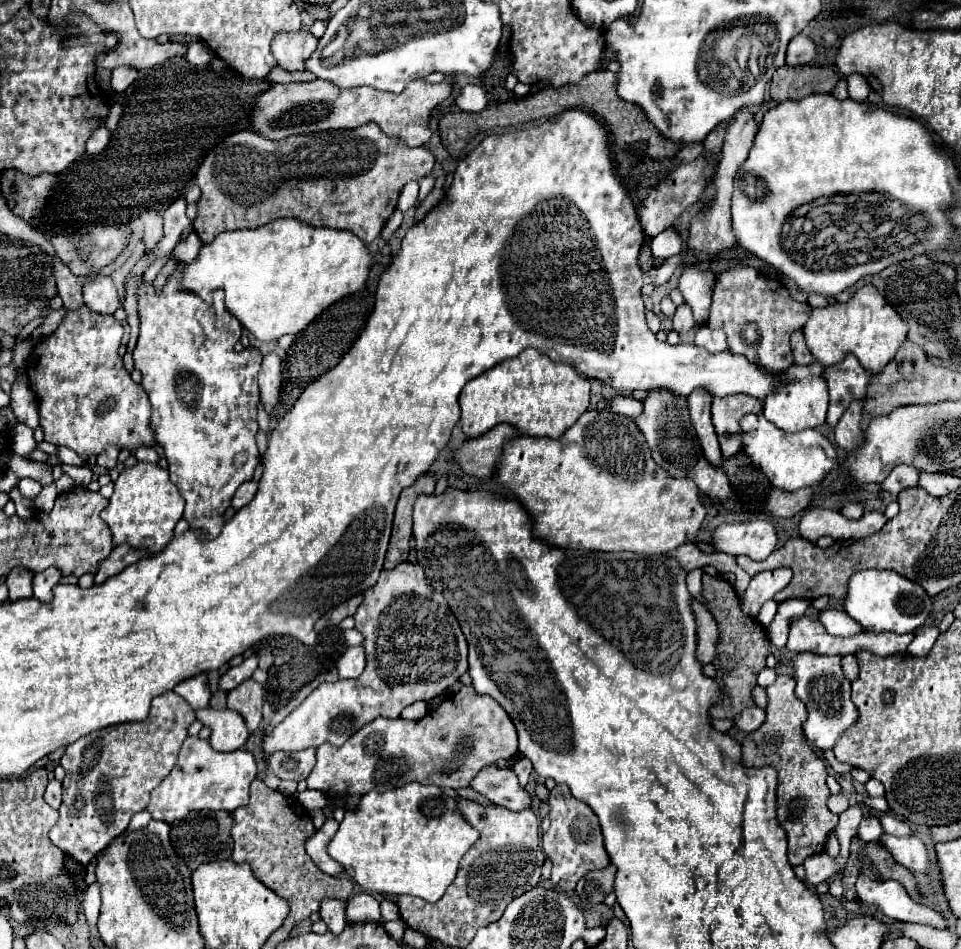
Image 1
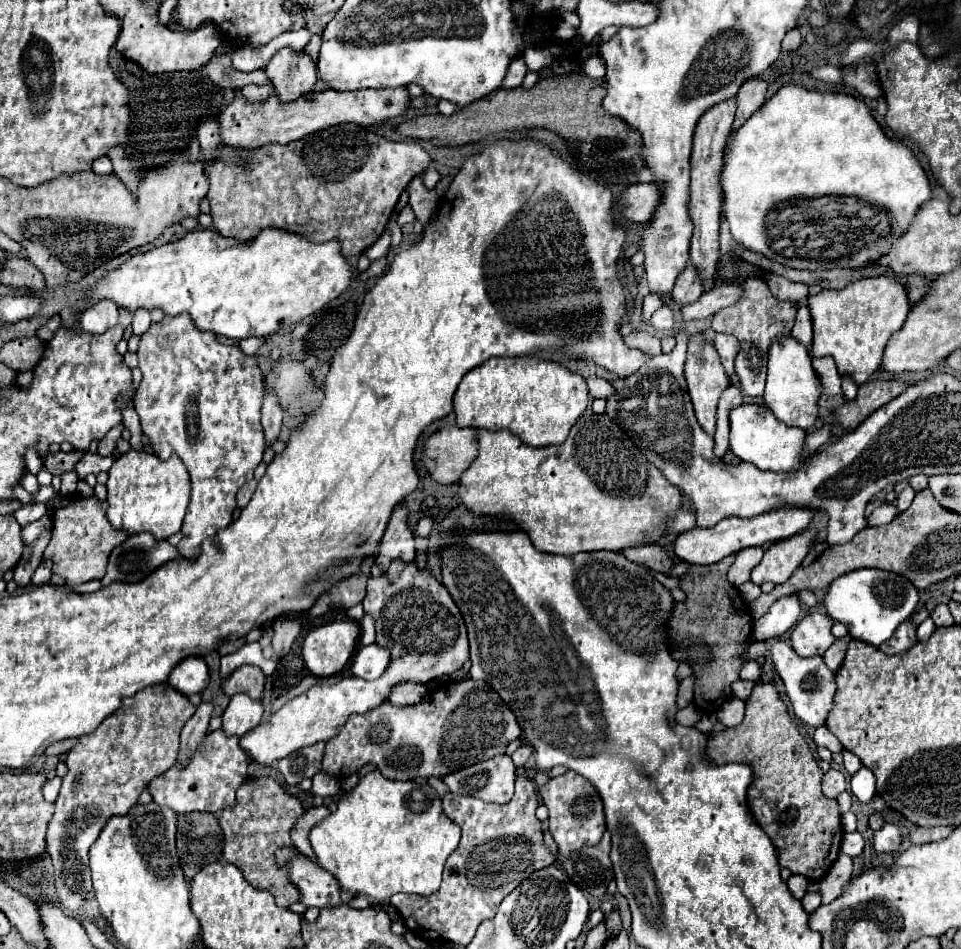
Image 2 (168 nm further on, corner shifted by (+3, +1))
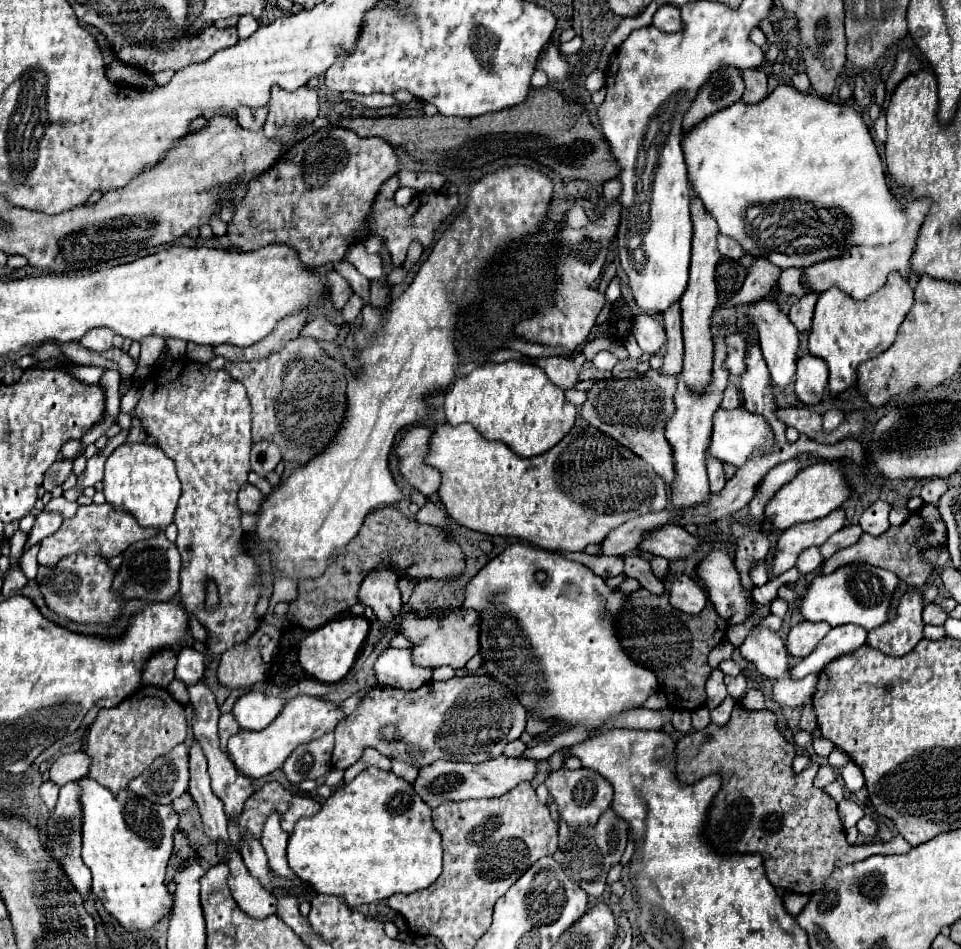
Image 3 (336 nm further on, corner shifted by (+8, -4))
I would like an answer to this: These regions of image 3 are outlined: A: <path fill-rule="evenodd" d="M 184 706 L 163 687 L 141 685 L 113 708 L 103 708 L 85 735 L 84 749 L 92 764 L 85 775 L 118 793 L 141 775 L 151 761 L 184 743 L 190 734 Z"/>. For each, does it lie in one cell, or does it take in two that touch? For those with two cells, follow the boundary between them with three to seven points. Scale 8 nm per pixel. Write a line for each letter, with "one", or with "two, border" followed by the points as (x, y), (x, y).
A: one

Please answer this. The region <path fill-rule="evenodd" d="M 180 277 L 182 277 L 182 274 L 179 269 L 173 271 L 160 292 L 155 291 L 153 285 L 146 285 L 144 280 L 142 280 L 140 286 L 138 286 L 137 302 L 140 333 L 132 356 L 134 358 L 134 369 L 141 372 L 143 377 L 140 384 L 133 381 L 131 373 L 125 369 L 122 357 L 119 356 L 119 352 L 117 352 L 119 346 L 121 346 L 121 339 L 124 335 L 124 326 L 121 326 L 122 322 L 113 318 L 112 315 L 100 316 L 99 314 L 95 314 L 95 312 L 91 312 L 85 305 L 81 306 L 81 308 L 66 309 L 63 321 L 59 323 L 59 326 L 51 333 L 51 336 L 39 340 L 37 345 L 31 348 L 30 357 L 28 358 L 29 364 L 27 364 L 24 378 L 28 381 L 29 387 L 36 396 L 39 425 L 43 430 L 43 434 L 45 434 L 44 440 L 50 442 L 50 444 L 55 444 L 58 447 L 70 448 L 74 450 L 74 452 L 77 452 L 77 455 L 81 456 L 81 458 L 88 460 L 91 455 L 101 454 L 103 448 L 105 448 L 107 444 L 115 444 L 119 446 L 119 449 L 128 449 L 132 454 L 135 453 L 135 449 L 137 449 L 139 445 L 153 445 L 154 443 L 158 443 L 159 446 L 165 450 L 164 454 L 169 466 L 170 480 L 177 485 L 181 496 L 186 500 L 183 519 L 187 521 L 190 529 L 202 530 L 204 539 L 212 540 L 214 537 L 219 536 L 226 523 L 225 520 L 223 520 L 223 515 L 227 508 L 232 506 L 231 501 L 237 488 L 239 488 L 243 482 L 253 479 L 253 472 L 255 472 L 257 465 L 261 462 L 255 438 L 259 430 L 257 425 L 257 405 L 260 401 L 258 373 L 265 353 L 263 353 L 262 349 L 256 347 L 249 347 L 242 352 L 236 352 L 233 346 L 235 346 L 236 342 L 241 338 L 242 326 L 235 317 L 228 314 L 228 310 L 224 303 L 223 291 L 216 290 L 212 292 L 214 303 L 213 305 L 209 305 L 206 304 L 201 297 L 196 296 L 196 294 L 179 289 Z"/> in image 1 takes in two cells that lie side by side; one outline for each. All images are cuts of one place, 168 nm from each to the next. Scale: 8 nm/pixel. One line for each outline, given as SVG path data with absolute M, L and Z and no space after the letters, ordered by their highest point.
M176 269L171 273L167 279L167 283L163 286L160 292L155 291L153 285L146 285L146 282L142 280L140 286L138 286L138 315L140 320L140 333L135 350L133 350L134 369L141 372L143 379L141 380L141 386L144 388L149 402L151 405L151 417L149 420L149 428L155 437L156 443L165 450L165 459L169 466L168 471L170 480L177 485L177 488L186 500L186 506L184 508L183 519L187 521L190 529L199 529L204 533L204 539L212 540L214 537L219 536L225 520L223 515L227 508L231 505L231 501L235 492L243 482L251 481L253 479L253 472L257 468L257 465L261 462L259 456L259 450L257 448L257 442L255 438L259 430L257 425L257 405L260 401L260 389L258 388L258 373L260 365L262 365L265 353L262 349L256 347L249 347L242 352L236 352L233 348L236 342L239 341L242 335L242 326L236 320L235 317L228 314L228 310L224 303L224 293L222 290L216 290L212 292L214 303L213 305L206 304L201 297L192 294L191 292L182 291L179 289L180 277L182 274L179 269Z
M87 306L76 309L66 309L63 321L51 333L51 336L39 340L31 348L25 380L33 390L39 414L39 425L43 430L44 440L58 447L67 447L84 460L91 455L99 455L107 444L115 444L119 449L128 449L135 453L139 445L156 443L153 432L149 428L151 405L141 384L131 378L119 356L119 346L124 333L122 322L113 316L100 316L91 312Z

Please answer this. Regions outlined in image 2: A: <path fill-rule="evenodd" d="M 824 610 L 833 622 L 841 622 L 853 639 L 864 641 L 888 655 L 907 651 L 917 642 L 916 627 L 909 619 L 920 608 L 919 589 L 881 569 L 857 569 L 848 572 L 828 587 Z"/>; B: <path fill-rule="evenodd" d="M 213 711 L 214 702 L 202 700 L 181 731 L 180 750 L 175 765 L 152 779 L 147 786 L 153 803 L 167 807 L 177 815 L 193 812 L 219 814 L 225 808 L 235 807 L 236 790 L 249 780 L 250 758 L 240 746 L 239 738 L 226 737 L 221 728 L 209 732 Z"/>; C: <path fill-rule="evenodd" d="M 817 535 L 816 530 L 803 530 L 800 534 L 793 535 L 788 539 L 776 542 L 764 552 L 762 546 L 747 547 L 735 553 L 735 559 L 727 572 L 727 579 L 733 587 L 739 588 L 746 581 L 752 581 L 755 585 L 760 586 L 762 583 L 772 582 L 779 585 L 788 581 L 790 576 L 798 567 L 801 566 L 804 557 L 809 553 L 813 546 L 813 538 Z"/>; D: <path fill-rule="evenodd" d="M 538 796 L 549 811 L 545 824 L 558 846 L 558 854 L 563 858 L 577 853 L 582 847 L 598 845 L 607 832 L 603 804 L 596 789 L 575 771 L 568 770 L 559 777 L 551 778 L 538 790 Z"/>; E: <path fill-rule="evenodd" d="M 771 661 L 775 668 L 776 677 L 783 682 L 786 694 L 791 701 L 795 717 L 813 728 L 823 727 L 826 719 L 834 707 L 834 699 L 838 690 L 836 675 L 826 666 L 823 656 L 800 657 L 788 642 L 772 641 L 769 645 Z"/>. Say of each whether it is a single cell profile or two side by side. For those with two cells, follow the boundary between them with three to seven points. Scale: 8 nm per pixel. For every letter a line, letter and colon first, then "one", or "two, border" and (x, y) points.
A: two, border (908, 620), (905, 620), (889, 638), (876, 647)
B: two, border (208, 731), (200, 739), (185, 762), (177, 760)
C: two, border (764, 552), (760, 560), (750, 571), (749, 579)
D: one
E: one

